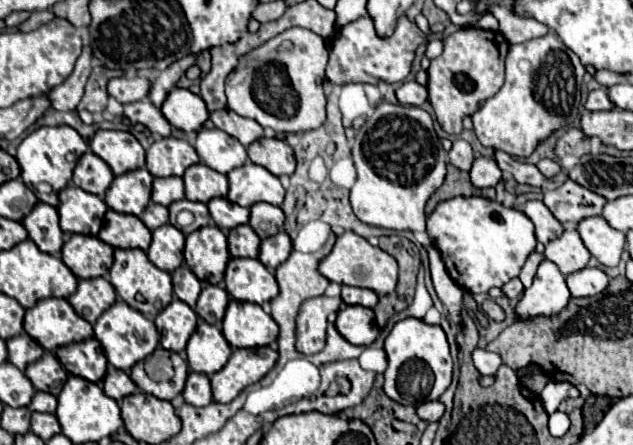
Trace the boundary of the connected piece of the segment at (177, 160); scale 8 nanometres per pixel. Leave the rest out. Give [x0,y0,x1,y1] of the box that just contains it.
[146,136,200,176]

